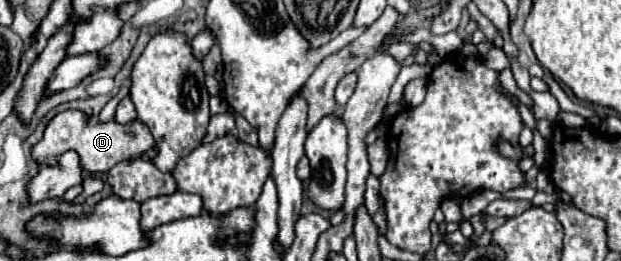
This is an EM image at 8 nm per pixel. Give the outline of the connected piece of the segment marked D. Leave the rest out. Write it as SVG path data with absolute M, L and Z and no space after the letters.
M64 110L56 114L52 120L48 120L42 140L32 146L32 160L38 166L58 166L60 156L72 150L80 158L80 168L96 176L96 174L106 174L112 166L120 162L132 162L142 158L154 146L156 146L156 140L150 128L138 118L126 124L120 124L114 118L108 122L100 122L90 118L90 114L82 110Z

